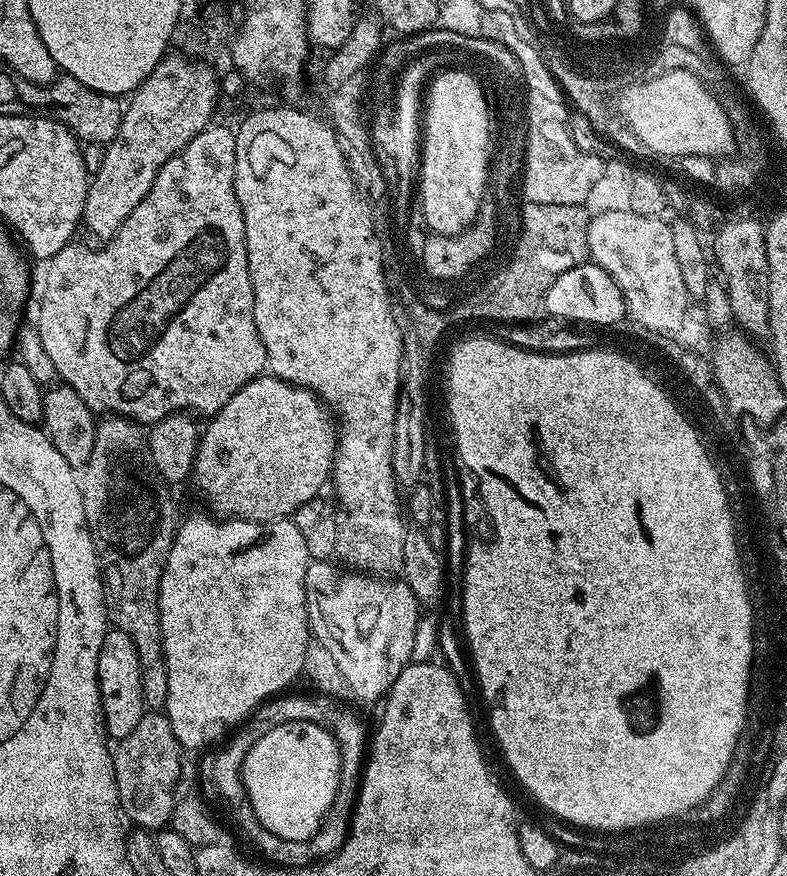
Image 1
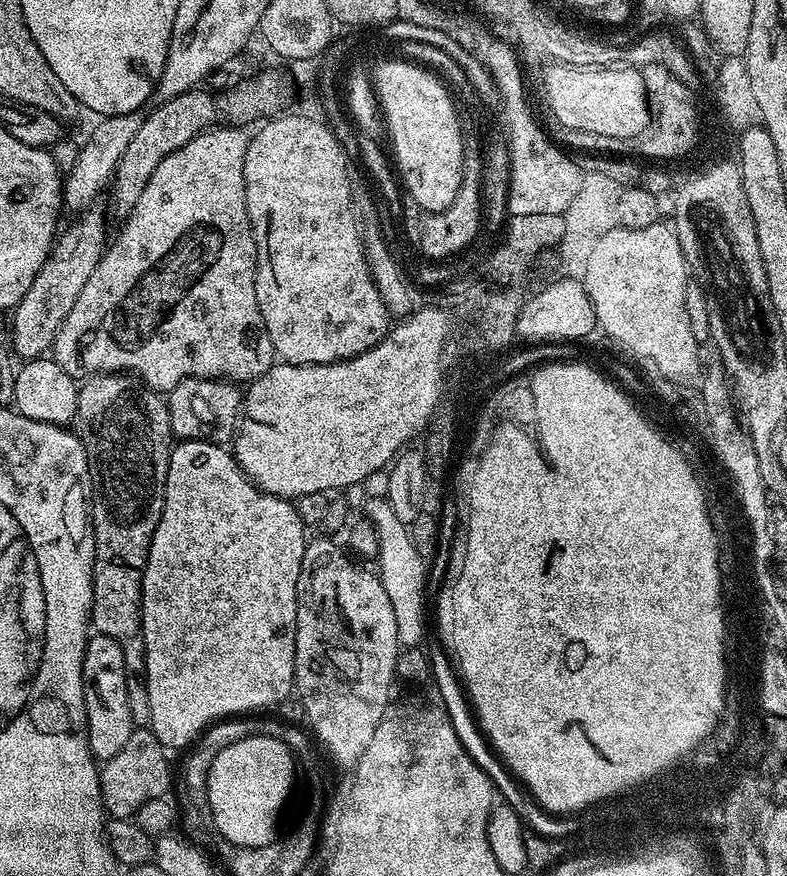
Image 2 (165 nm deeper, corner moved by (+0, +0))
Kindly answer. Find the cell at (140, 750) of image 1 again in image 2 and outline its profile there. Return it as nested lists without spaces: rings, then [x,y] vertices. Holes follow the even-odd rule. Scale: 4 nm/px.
[[[136,728],[131,734],[126,746],[122,746],[122,750],[118,750],[118,754],[114,754],[114,758],[103,761],[100,768],[100,801],[104,804],[104,811],[113,820],[127,820],[135,817],[136,812],[142,806],[146,806],[146,802],[151,800],[159,800],[167,797],[168,787],[172,784],[172,772],[168,769],[168,756],[160,739],[152,733],[148,728]]]

